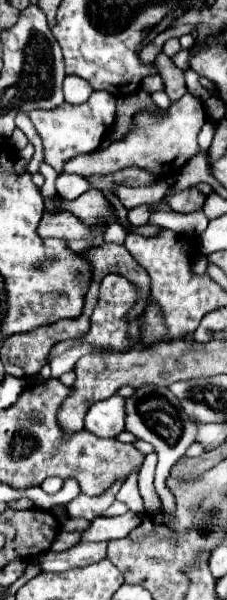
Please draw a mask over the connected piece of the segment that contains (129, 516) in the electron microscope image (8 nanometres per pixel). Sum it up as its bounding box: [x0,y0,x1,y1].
[81,512,143,542]

